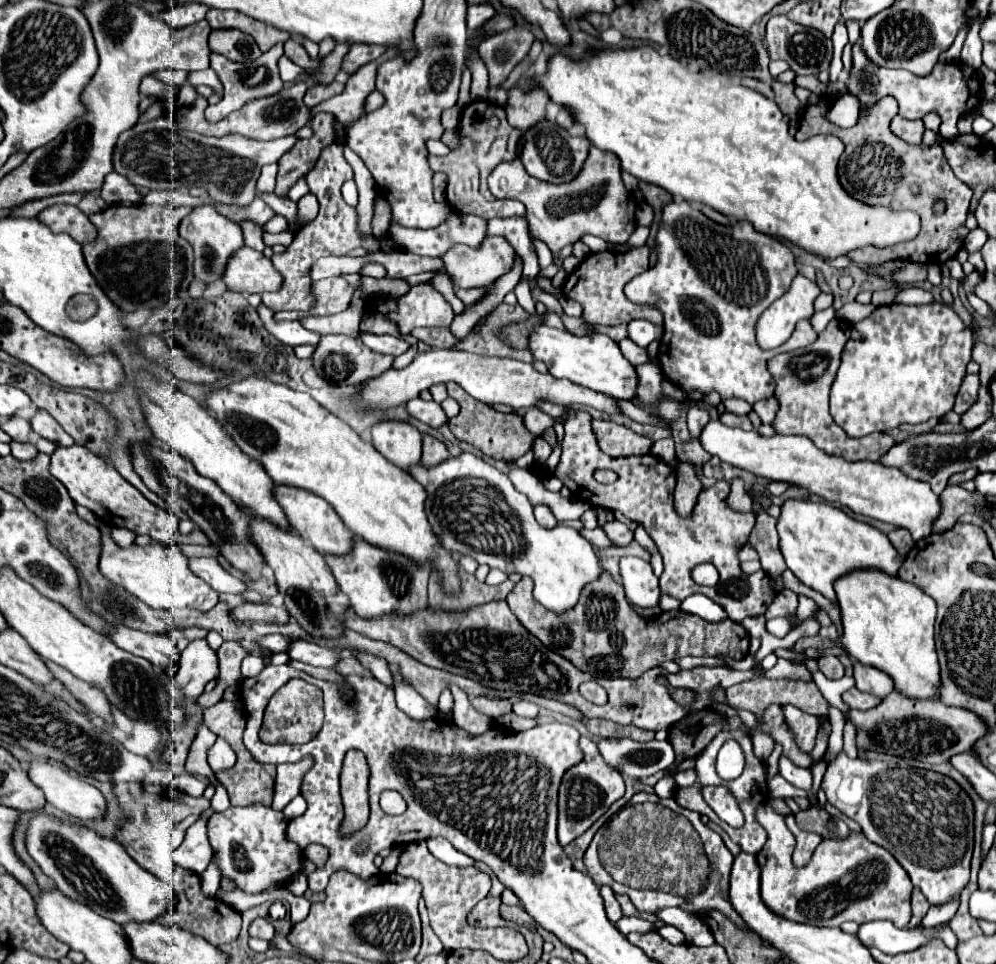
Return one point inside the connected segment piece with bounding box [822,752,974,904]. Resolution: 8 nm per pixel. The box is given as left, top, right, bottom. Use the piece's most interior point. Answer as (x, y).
(925, 820)

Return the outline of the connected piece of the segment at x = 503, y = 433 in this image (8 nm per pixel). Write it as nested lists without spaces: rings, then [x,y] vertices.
[[[446,384],[446,390],[448,390],[448,396],[460,404],[460,414],[450,418],[450,422],[448,422],[448,428],[452,430],[452,434],[458,440],[476,446],[478,450],[482,450],[490,458],[506,460],[506,462],[518,460],[520,456],[524,456],[532,448],[536,436],[532,432],[528,432],[528,428],[524,428],[522,414],[498,412],[492,406],[468,396],[458,384]]]

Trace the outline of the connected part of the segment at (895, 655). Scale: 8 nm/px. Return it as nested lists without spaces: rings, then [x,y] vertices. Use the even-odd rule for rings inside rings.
[[[858,570],[850,576],[836,580],[834,590],[838,594],[840,614],[842,614],[842,636],[836,640],[850,656],[860,664],[880,668],[894,680],[894,690],[910,696],[914,700],[932,700],[940,690],[940,664],[934,644],[934,620],[936,602],[924,594],[914,584],[900,580],[898,576],[888,576],[878,570]]]

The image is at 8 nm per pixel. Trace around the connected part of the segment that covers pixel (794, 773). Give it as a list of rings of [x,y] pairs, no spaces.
[[[780,758],[780,776],[784,776],[790,784],[794,784],[796,788],[802,788],[808,792],[808,800],[814,804],[814,806],[820,806],[818,798],[814,796],[812,792],[812,772],[810,768],[798,768],[794,766],[788,758]]]

